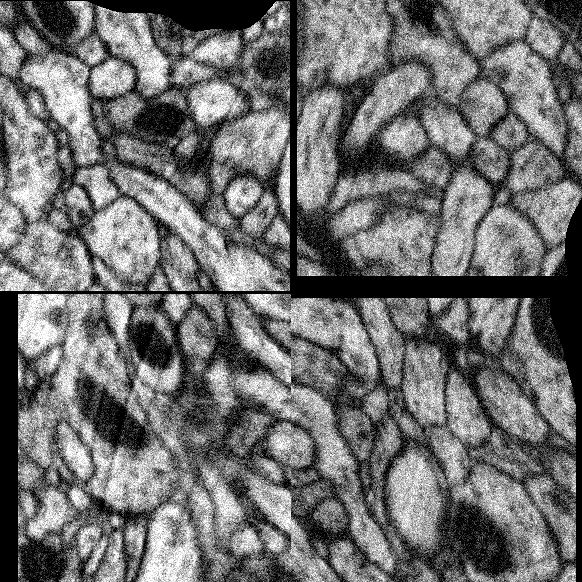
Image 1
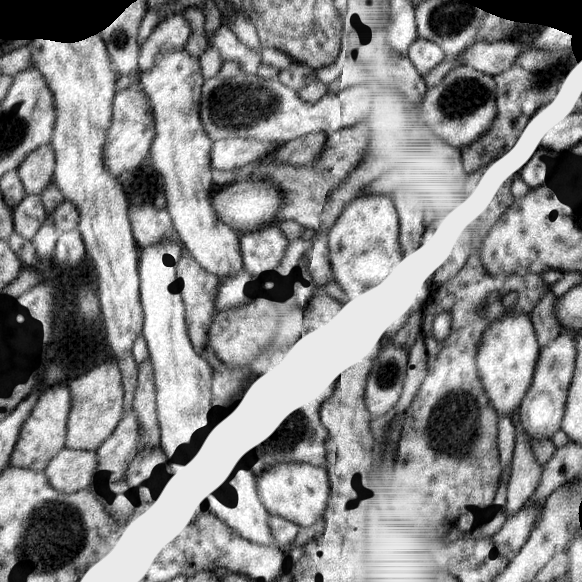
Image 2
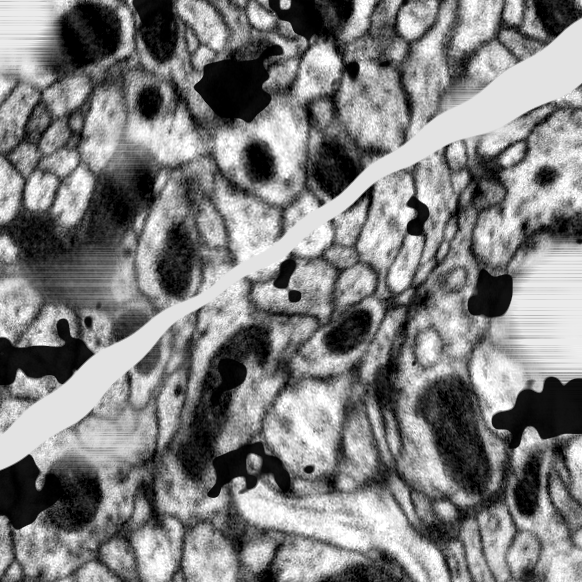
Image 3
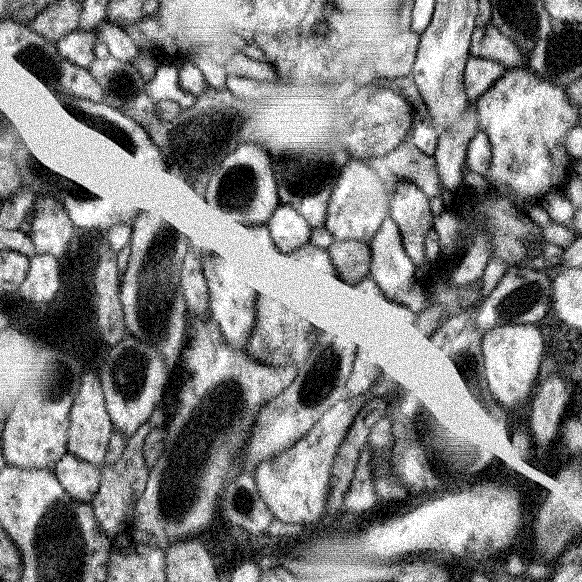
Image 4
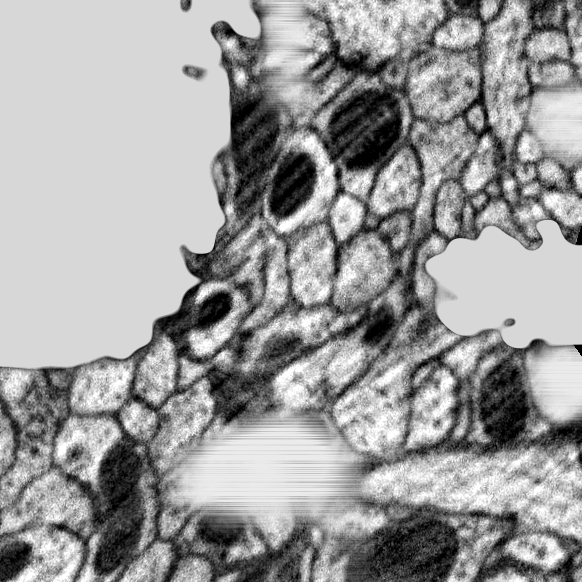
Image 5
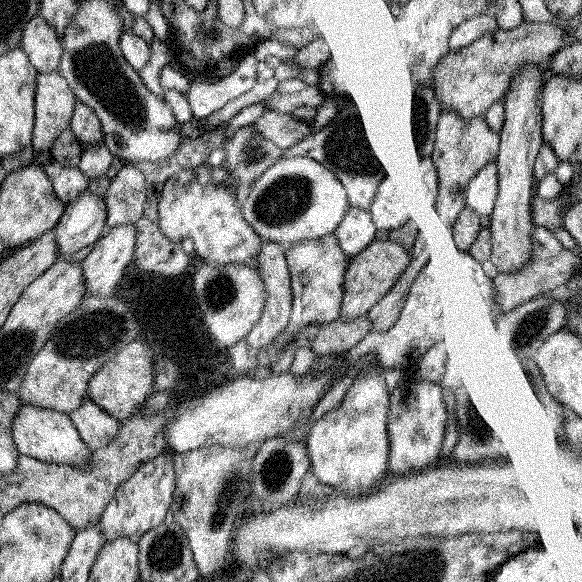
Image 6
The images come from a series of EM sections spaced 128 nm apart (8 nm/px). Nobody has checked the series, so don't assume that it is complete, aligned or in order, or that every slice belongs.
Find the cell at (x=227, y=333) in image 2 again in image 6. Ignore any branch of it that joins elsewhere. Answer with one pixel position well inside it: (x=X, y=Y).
(x=370, y=278)

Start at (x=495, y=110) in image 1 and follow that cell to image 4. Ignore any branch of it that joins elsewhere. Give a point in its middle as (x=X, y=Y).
(x=2, y=179)

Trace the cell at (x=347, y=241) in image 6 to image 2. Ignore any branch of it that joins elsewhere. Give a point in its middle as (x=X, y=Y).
(x=262, y=250)

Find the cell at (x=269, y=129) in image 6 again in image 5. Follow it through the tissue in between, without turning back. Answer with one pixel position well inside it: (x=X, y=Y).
(x=307, y=99)

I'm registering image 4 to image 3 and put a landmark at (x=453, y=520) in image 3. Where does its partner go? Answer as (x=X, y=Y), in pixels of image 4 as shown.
(x=431, y=510)

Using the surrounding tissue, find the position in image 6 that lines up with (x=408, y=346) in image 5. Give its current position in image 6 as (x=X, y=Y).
(x=385, y=356)

